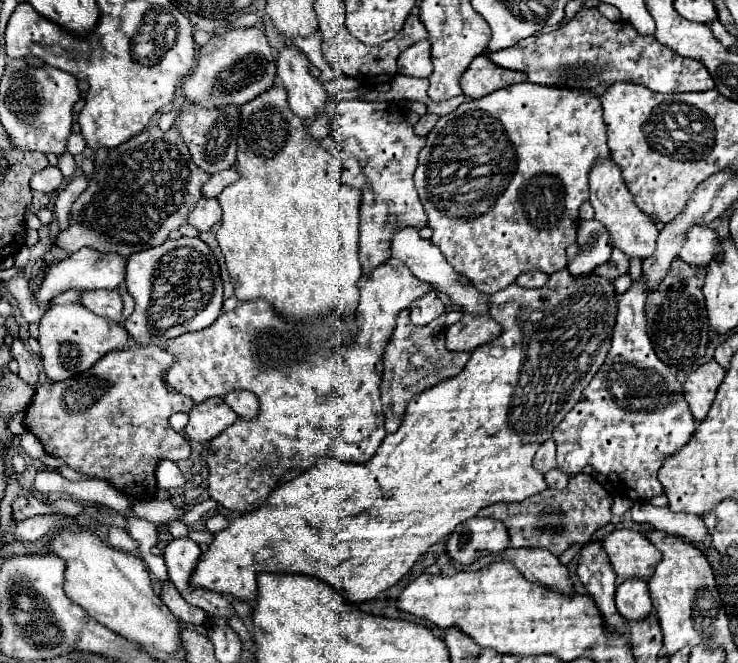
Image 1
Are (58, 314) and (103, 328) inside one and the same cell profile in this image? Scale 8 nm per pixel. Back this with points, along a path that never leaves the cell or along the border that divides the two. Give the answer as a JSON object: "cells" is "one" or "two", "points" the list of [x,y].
{"cells":"one","points":[[100,327]]}

